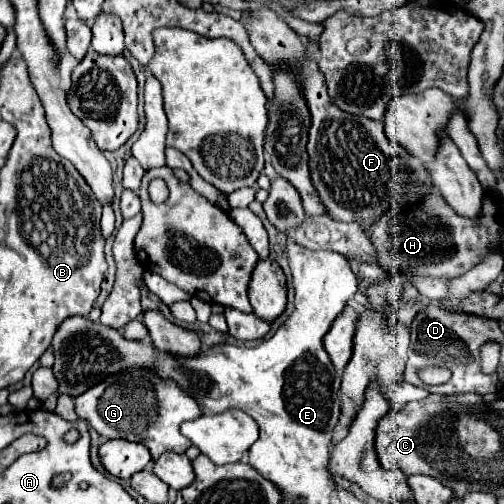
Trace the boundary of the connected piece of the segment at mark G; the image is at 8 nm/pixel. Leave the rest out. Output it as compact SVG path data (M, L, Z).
M128 367L108 375L104 381L76 397L76 413L106 439L126 439L142 443L156 461L164 451L184 453L192 443L180 433L180 423L202 417L194 397L184 393L174 381L160 377L148 367Z

